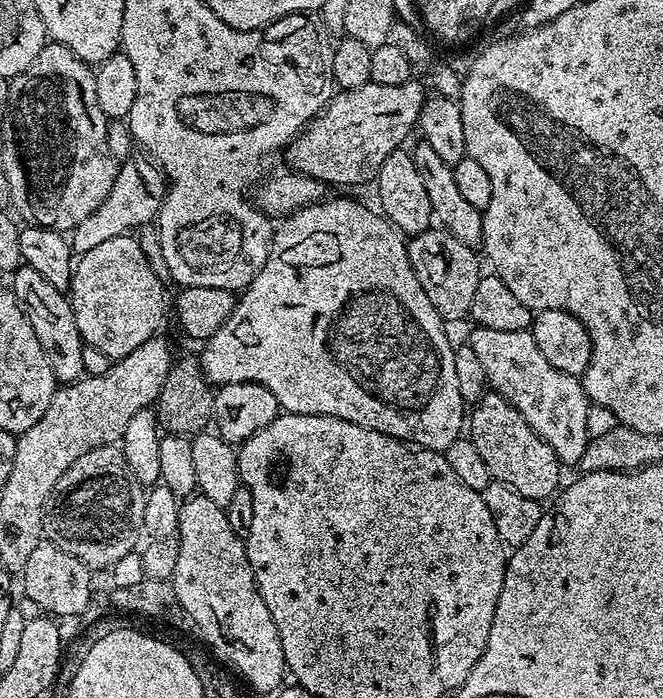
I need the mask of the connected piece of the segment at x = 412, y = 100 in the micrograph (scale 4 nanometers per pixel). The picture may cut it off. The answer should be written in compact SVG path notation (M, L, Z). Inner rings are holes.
M413 78L398 86L371 83L358 86L358 90L337 91L324 111L288 144L287 167L303 176L318 178L326 186L375 181L382 162L419 125L426 91L418 80Z

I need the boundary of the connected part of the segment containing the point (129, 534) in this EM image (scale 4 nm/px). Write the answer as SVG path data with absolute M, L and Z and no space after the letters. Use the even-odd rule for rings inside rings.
M98 446L82 454L82 458L58 478L44 513L44 536L47 543L56 544L66 550L66 554L74 554L89 570L111 570L120 558L134 552L136 539L145 531L145 497L145 485L134 478L123 447Z

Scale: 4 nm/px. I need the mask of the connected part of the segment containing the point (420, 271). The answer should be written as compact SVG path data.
M439 226L419 232L417 236L407 241L407 246L410 266L418 282L422 282L422 290L426 290L426 298L430 298L430 306L438 310L441 320L451 322L451 320L460 320L463 316L465 319L474 306L474 294L478 290L478 282L482 275L481 257L477 249L458 242L454 234L445 232Z

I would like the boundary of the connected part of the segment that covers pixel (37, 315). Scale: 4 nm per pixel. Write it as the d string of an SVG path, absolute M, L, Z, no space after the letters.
M27 266L17 268L11 273L10 280L12 280L10 290L20 301L26 318L54 370L57 381L61 385L66 385L79 380L85 375L83 354L86 345L74 322L71 299L53 283L42 278L38 271Z

